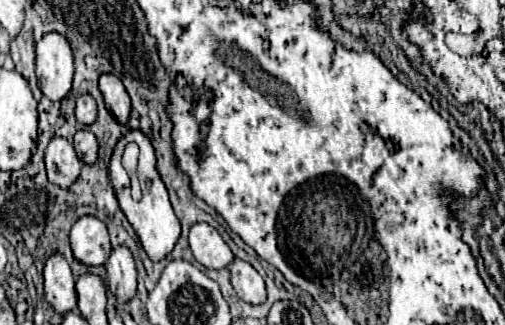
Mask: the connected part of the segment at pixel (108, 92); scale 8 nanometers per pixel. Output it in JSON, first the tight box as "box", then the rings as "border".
{"box":[99,74,131,124],"border":[[[101,74],[99,78],[99,90],[105,98],[105,104],[109,112],[115,116],[119,124],[125,124],[129,120],[129,110],[131,110],[131,100],[121,84],[121,80],[115,74]]]}

